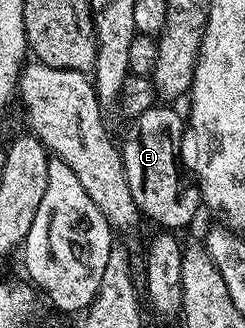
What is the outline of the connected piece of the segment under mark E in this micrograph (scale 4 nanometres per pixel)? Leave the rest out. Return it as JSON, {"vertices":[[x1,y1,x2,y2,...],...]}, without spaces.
{"vertices":[[156,106,154,108,150,108,149,110,145,110,139,116,134,117,133,123,135,124,132,126,131,129,127,132,127,137,124,140,121,140,121,151,123,153,123,165,125,166,125,178,129,178,129,190,133,193,133,202,136,206,139,207,140,213,144,217,147,216,149,219,152,220,153,223,159,224,155,225,158,226,160,229,163,230,180,230,179,228,183,228,186,224,191,224,195,220,195,215,198,214,199,208,201,209,201,197,199,194,198,187,191,186,191,188,187,188,187,184,183,181,183,176,179,173,179,143,183,140,183,132,185,136,185,120,178,116,177,113,174,112,174,107,171,106]]}

